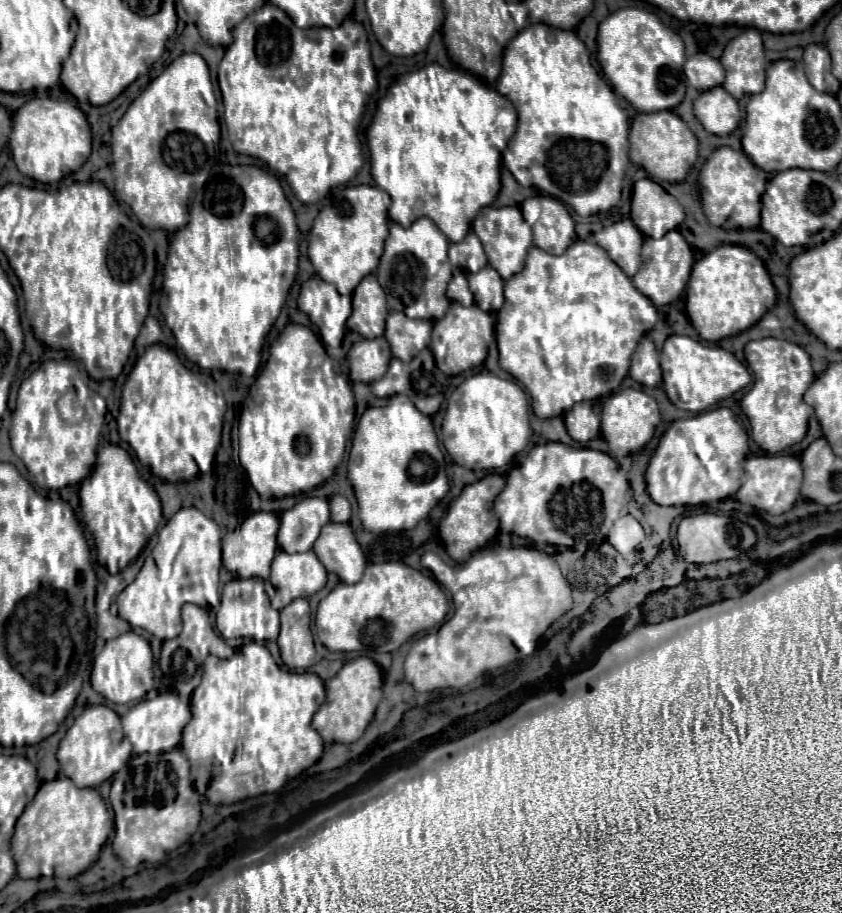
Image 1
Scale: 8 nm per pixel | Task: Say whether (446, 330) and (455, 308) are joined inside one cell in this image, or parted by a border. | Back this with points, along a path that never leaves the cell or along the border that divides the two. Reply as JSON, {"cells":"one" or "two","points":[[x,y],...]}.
{"cells":"one","points":[[450,318]]}

